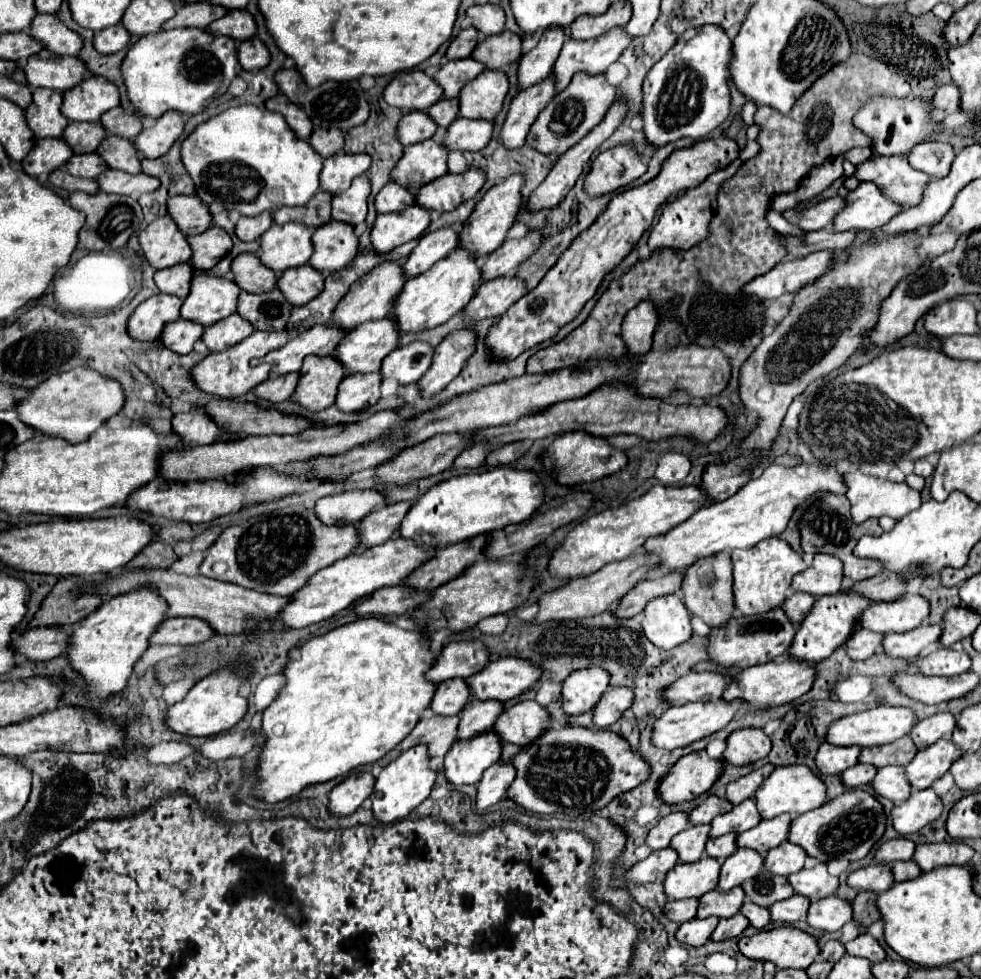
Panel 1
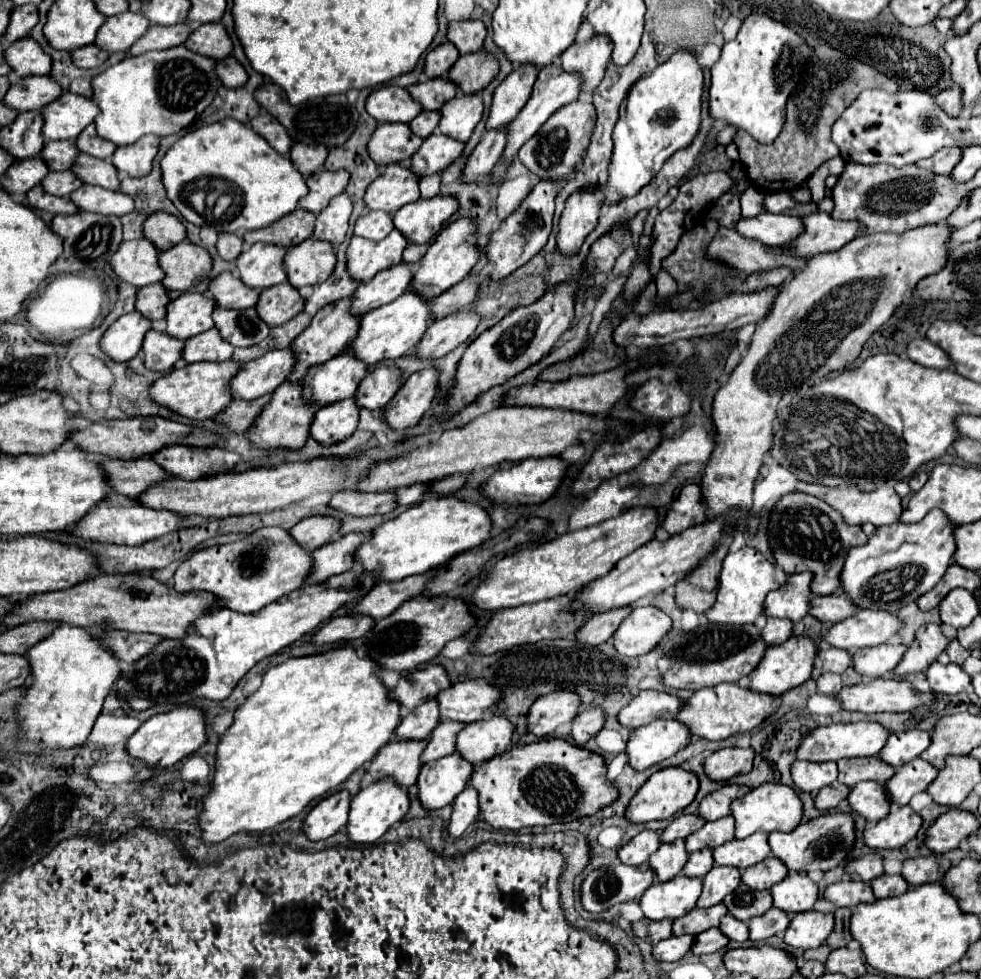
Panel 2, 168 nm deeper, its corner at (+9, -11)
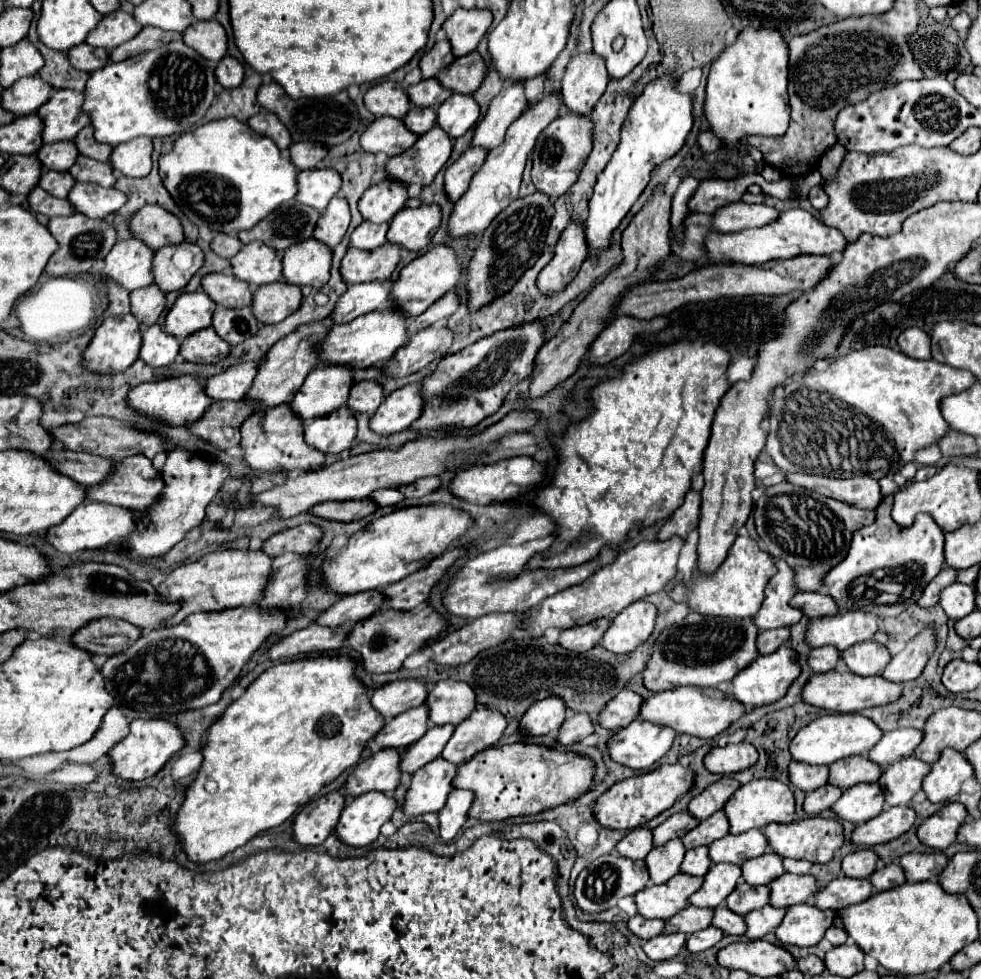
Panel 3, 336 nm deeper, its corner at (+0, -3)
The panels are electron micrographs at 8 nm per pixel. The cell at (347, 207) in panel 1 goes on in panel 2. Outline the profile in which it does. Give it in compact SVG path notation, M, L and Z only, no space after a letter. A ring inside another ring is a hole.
M341 193L335 199L331 199L331 203L317 215L315 231L311 237L327 241L333 247L337 247L345 239L345 233L349 229L349 217L351 217L351 201L347 199L345 193Z

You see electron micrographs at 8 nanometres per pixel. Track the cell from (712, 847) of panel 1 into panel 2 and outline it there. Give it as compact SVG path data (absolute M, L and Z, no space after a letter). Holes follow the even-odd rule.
M703 849L703 851L695 851L689 855L685 867L683 867L683 875L687 877L705 877L713 867L713 855L711 849Z

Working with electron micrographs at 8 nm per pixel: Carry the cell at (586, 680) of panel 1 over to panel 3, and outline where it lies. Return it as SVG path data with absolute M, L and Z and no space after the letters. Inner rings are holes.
M552 697L552 699L536 701L524 713L520 721L520 729L532 737L558 731L566 719L566 713L568 713L568 705L564 703L564 699Z

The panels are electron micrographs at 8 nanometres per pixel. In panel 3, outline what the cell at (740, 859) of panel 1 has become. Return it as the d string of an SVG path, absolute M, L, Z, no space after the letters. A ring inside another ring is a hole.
M714 863L704 875L704 885L690 897L690 903L696 907L718 907L734 891L742 871L738 865Z

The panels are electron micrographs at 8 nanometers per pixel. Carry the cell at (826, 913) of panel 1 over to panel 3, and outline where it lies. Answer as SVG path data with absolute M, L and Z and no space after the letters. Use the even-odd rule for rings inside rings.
M802 903L792 905L786 909L786 917L776 929L776 937L782 943L798 945L798 947L812 947L818 945L824 937L824 931L832 925L836 911L818 909L814 905Z

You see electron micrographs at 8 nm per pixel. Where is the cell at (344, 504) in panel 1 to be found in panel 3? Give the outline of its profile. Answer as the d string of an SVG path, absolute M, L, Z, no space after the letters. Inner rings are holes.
M302 523L292 529L284 529L276 535L272 535L268 541L264 541L262 549L268 555L282 555L286 551L306 555L310 553L322 539L322 527L314 523Z

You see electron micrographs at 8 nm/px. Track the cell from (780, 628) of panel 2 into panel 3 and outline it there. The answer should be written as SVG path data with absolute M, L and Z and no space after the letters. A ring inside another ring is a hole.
M780 627L776 631L762 631L758 635L758 651L762 655L776 651L782 643L786 643L790 639L790 627Z

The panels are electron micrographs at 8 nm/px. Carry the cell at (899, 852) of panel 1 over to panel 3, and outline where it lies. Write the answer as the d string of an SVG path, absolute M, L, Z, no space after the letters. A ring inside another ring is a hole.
M858 849L844 857L842 871L848 877L862 879L862 877L870 877L876 871L876 863L878 863L878 855L872 849Z

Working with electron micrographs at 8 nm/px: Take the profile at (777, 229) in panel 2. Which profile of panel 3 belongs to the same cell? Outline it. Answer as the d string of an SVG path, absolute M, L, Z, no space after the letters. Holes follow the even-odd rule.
M744 201L726 205L714 213L714 231L730 233L740 229L756 229L764 227L764 223L772 223L780 211L768 205L750 205Z

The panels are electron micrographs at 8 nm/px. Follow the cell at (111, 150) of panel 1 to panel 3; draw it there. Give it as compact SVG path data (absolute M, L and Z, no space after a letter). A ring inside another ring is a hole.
M84 155L76 159L76 163L70 167L70 173L76 181L98 183L102 187L114 187L116 183L110 163L96 163L96 159L88 159Z

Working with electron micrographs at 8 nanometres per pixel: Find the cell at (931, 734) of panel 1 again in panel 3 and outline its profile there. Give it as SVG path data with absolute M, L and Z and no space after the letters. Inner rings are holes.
M896 729L890 733L884 733L880 743L872 747L868 753L870 761L880 763L882 767L888 767L888 763L896 763L900 759L906 759L914 753L914 749L920 745L920 739L924 739L924 733L920 729Z

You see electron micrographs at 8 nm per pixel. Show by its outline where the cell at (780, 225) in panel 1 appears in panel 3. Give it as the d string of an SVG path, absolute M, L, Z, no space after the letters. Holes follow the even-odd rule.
M742 175L736 177L732 181L726 179L706 179L702 181L700 189L694 193L694 197L690 199L690 209L694 213L708 213L712 215L716 209L728 205L728 203L736 203L742 199L744 191L748 185L762 185L764 179L760 175Z

